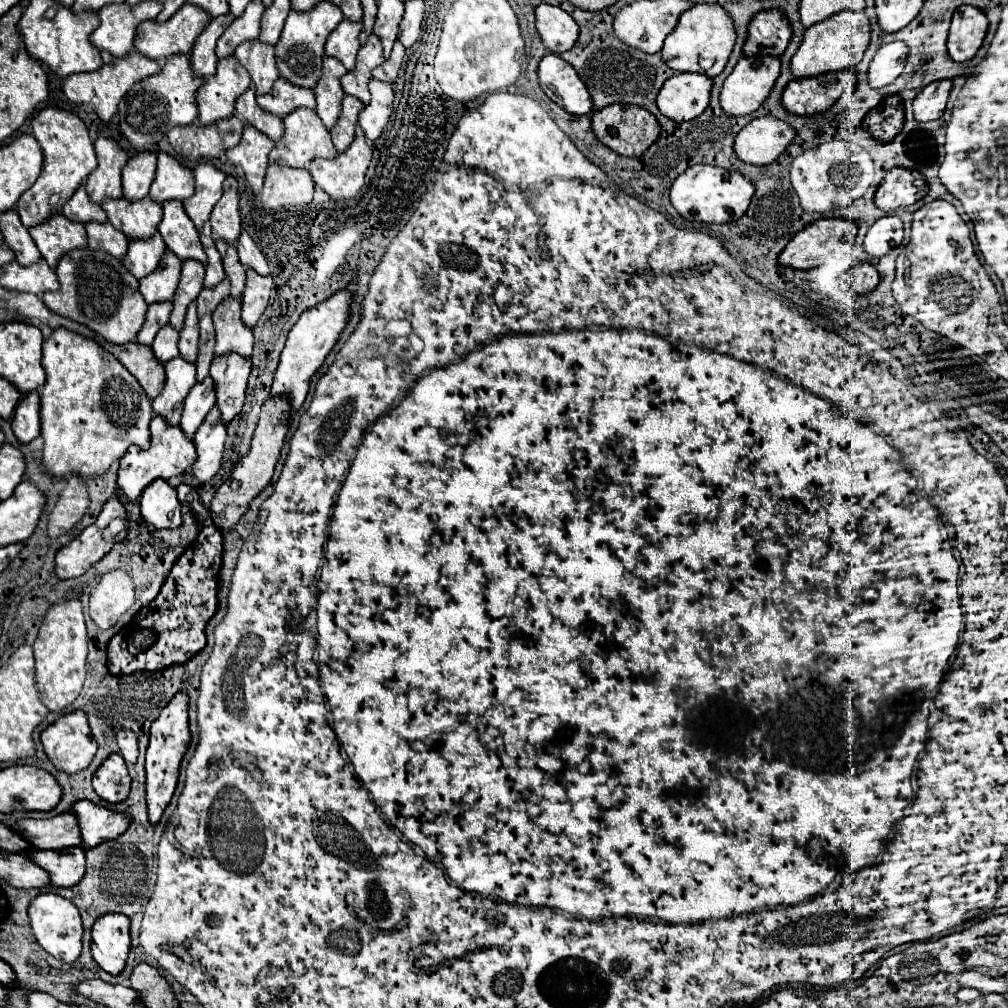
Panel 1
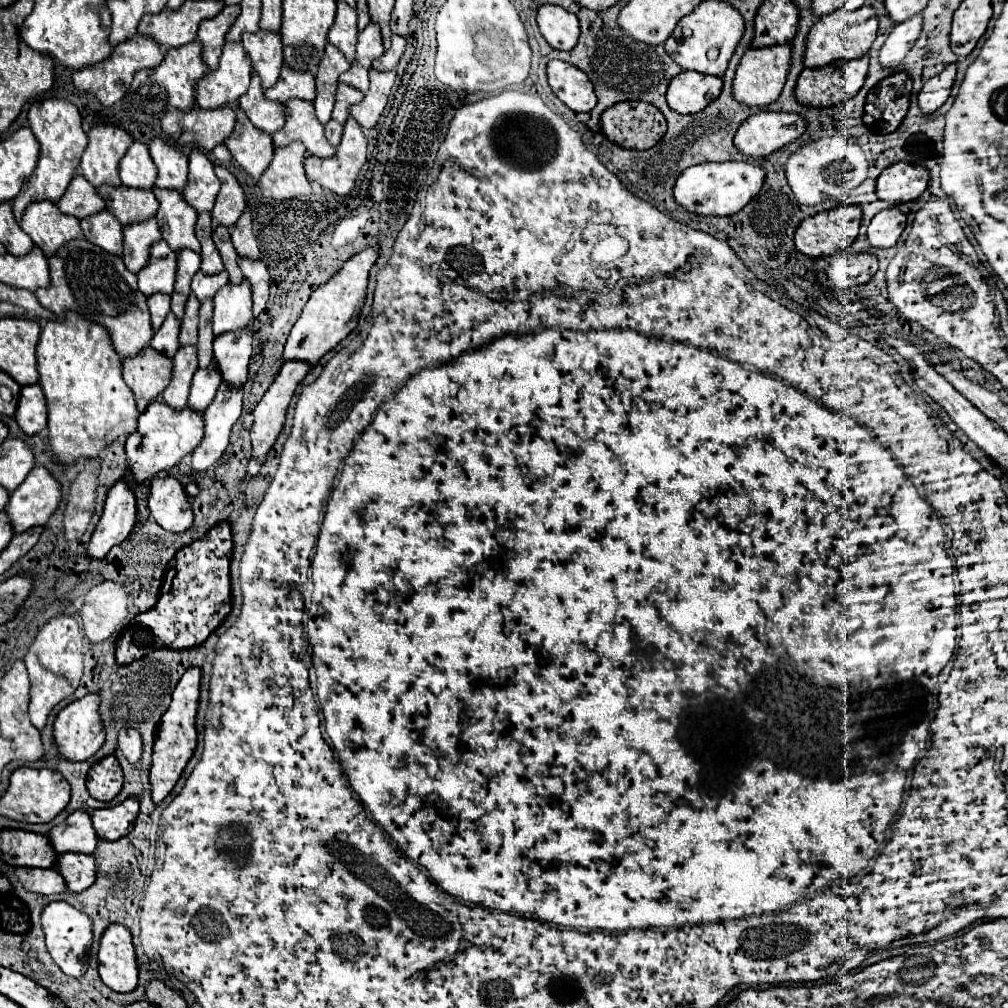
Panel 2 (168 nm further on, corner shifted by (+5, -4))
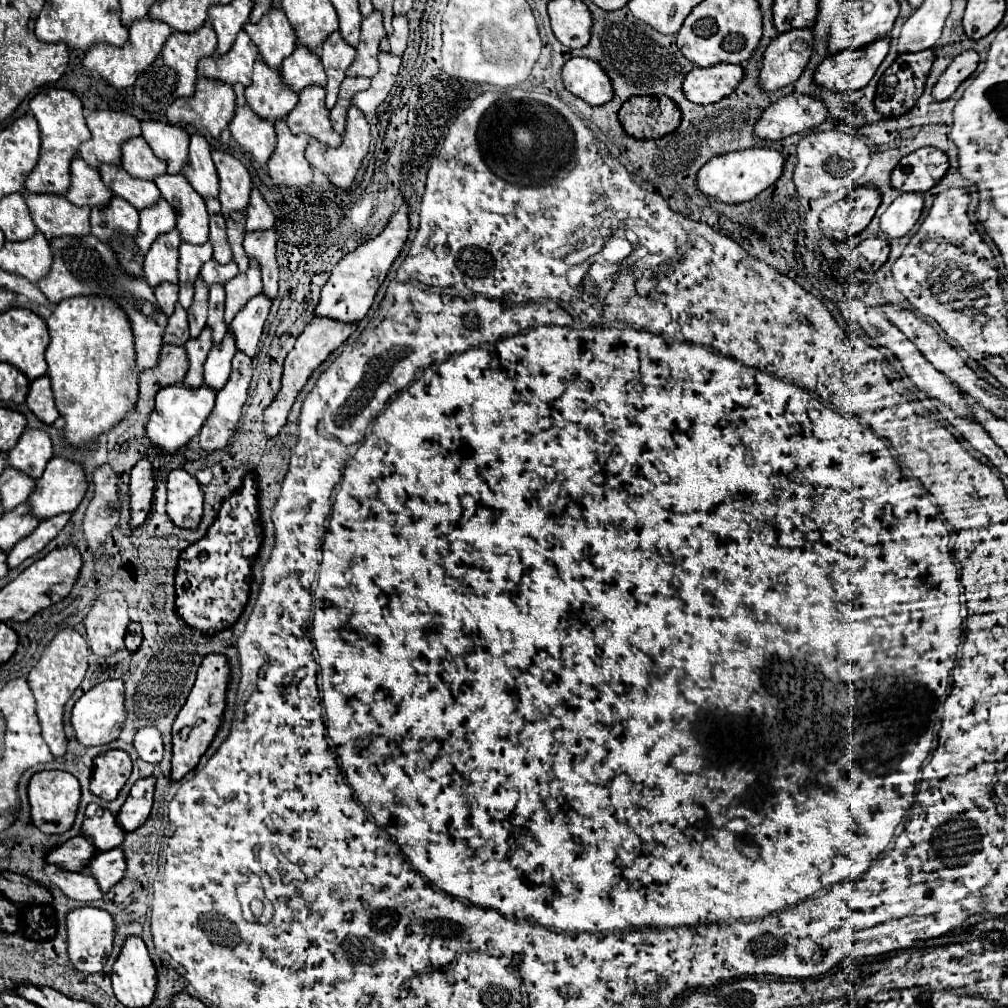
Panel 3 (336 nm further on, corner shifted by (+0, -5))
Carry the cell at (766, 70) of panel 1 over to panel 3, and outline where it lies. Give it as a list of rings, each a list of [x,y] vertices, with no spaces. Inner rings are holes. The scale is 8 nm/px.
[[[792,29],[788,33],[778,35],[764,51],[762,69],[758,73],[760,89],[772,93],[794,83],[810,59],[810,41],[810,29]]]

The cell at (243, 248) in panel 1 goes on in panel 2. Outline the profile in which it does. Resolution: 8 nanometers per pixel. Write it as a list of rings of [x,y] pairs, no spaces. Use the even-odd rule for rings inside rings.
[[[245,210],[237,224],[231,230],[231,238],[235,244],[235,250],[239,256],[249,256],[249,258],[259,258],[259,244],[253,234],[253,214],[251,210]]]

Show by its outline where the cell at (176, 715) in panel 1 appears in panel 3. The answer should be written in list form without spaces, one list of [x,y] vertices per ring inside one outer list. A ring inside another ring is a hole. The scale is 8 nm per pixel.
[[[210,653],[208,657],[204,657],[194,687],[190,689],[190,695],[186,699],[186,705],[180,709],[176,721],[174,721],[174,729],[172,729],[172,773],[170,779],[176,783],[180,781],[186,773],[190,773],[200,757],[204,755],[204,751],[208,749],[212,737],[216,735],[220,721],[222,721],[222,713],[224,713],[224,701],[226,701],[226,685],[230,679],[230,669],[228,669],[228,661],[224,655],[216,655]]]

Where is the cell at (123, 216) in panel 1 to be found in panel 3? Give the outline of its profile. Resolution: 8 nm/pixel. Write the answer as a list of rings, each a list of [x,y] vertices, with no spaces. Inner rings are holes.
[[[102,165],[100,175],[104,185],[116,195],[128,201],[136,211],[152,207],[158,203],[162,197],[158,193],[158,187],[152,181],[142,181],[130,177],[122,167],[112,167],[112,165]]]

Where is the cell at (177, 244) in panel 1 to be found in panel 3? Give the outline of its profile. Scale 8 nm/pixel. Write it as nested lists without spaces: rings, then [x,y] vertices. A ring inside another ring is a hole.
[[[160,175],[154,179],[162,197],[176,211],[176,229],[182,241],[202,245],[208,241],[208,211],[204,199],[182,175]]]

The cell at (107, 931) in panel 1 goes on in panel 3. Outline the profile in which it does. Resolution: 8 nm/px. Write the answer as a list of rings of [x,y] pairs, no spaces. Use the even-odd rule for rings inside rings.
[[[126,937],[112,967],[116,999],[126,1007],[150,1005],[156,993],[156,969],[140,937]]]

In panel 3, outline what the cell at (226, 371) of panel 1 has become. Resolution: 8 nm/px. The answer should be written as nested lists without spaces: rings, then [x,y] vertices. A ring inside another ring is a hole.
[[[256,295],[230,323],[230,333],[234,335],[240,353],[246,353],[248,357],[256,355],[258,339],[262,335],[264,321],[268,317],[268,309],[270,309],[270,299],[266,299],[264,295]]]

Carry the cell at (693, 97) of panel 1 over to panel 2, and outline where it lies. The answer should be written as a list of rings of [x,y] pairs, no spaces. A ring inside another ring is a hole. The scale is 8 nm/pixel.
[[[681,72],[667,90],[667,104],[679,114],[701,112],[721,94],[721,78],[697,72]]]

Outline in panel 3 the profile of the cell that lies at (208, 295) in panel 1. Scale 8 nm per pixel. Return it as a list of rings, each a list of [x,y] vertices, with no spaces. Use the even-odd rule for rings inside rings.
[[[210,259],[208,263],[204,263],[204,267],[200,271],[200,277],[202,277],[202,281],[206,281],[206,285],[216,285],[216,283],[224,285],[226,281],[230,281],[236,275],[238,275],[238,267],[234,261],[220,265],[214,259]]]

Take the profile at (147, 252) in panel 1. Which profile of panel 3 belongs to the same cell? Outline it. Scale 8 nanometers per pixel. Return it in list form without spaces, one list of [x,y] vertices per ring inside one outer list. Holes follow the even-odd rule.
[[[160,199],[154,207],[140,211],[140,229],[136,235],[136,247],[142,253],[146,253],[162,233],[172,231],[174,227],[176,227],[176,213],[164,199]]]

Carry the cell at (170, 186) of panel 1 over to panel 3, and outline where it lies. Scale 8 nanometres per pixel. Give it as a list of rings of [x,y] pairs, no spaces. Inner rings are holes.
[[[144,121],[142,137],[146,139],[154,155],[168,165],[170,175],[182,173],[182,167],[186,165],[186,157],[188,157],[188,143],[190,143],[190,135],[182,127],[160,123],[160,121]]]

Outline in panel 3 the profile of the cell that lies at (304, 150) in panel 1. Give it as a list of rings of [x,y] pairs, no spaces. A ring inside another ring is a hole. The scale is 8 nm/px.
[[[318,85],[302,89],[300,101],[294,111],[290,111],[286,123],[294,135],[306,133],[328,147],[338,147],[342,141],[342,137],[334,133],[330,125],[328,109],[324,105],[324,89]]]

